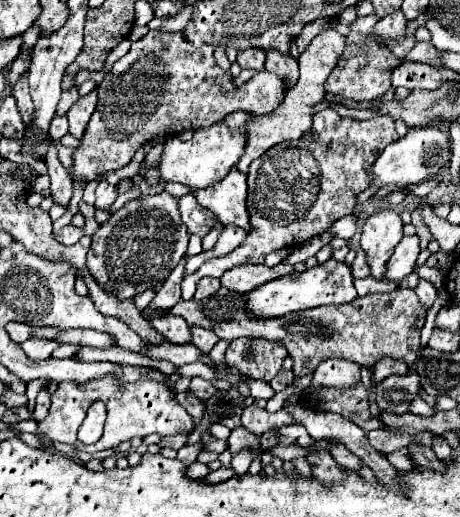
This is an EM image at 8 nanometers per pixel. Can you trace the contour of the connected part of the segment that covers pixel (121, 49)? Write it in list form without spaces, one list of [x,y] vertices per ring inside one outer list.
[[[123,40],[118,44],[113,50],[109,53],[104,66],[106,66],[106,75],[110,74],[111,67],[114,65],[114,63],[119,60],[122,56],[124,56],[131,47],[131,41],[130,40]]]

